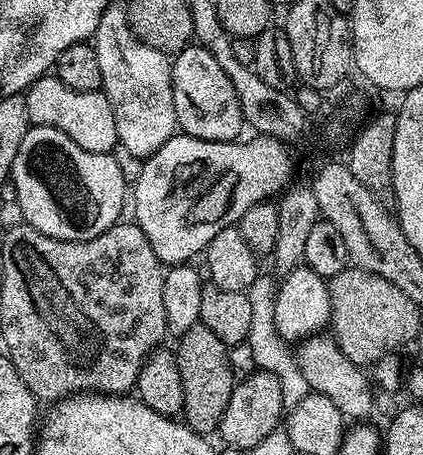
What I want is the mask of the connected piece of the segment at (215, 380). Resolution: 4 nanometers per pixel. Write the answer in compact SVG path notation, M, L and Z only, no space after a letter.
M199 321L188 329L177 340L176 354L178 356L178 368L180 377L184 381L184 405L181 418L191 431L203 437L217 432L220 421L224 417L224 409L228 409L228 401L232 397L232 389L236 382L236 376L230 364L230 352L224 341L212 333Z

